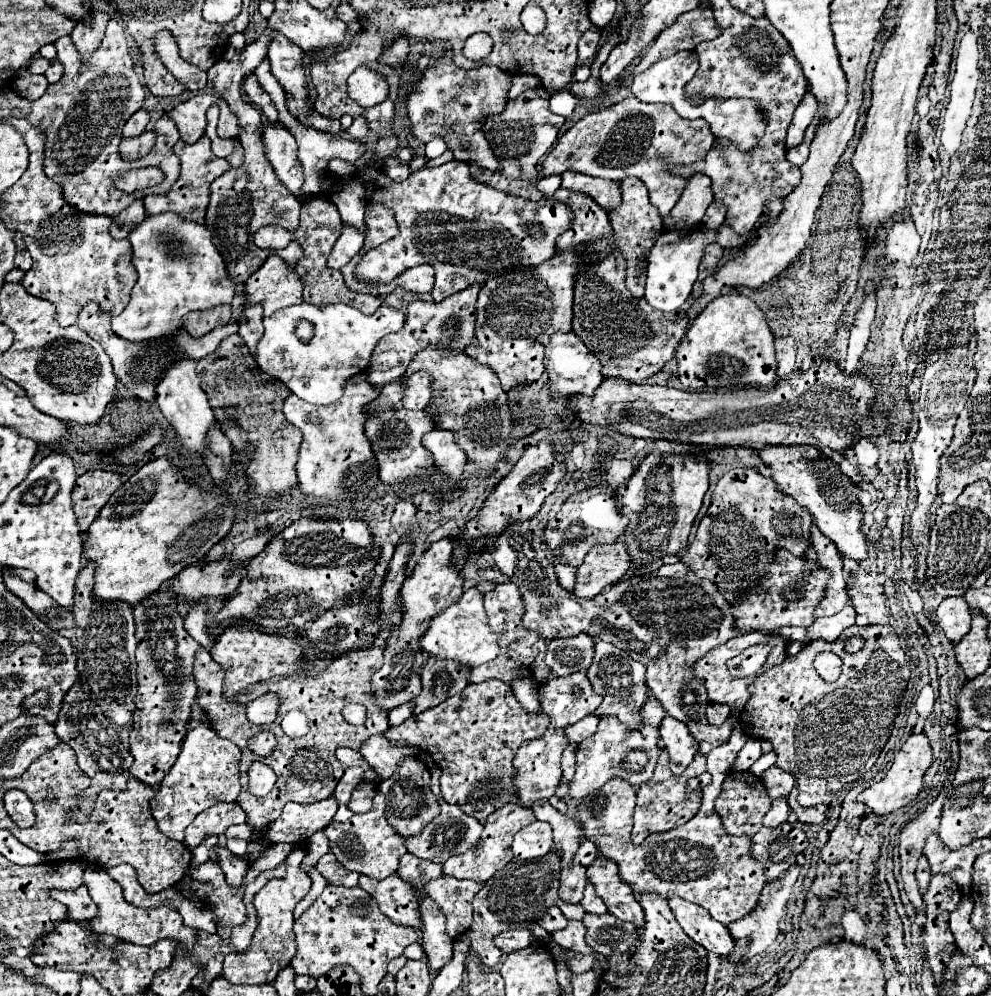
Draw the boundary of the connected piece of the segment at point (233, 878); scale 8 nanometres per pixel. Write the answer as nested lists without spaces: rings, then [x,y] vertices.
[[[217,847],[217,857],[219,857],[221,869],[225,871],[227,883],[229,883],[231,887],[239,887],[239,885],[243,883],[241,879],[245,877],[249,865],[247,865],[243,859],[235,857],[235,855],[233,855],[229,849],[225,849],[225,847]]]

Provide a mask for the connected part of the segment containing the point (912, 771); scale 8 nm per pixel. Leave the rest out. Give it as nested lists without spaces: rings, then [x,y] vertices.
[[[925,733],[911,735],[905,741],[905,745],[895,753],[893,765],[887,771],[887,775],[881,781],[873,783],[869,789],[861,791],[859,797],[857,797],[857,801],[865,803],[867,807],[871,807],[877,815],[887,815],[887,813],[891,813],[891,811],[895,811],[899,807],[909,805],[919,795],[919,791],[923,787],[923,775],[931,767],[931,763],[933,763],[933,751],[931,751],[927,735]]]

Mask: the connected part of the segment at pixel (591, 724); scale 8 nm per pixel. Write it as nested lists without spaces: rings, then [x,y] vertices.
[[[587,715],[585,719],[581,719],[579,723],[575,725],[569,725],[565,729],[565,737],[571,745],[579,745],[583,739],[591,737],[595,731],[597,731],[597,723],[599,723],[599,717],[597,715]]]

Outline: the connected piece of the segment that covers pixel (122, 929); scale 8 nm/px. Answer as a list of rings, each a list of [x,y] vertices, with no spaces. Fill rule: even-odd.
[[[85,871],[85,885],[89,887],[89,895],[93,899],[93,903],[99,907],[99,915],[95,919],[91,919],[91,923],[87,923],[93,931],[99,933],[109,933],[115,935],[127,943],[137,943],[137,945],[153,945],[159,939],[179,939],[181,947],[191,949],[197,941],[197,931],[191,927],[183,927],[183,919],[177,911],[171,911],[171,907],[155,907],[151,911],[147,909],[139,909],[139,907],[131,907],[123,895],[121,895],[121,887],[119,883],[115,883],[105,871]]]

